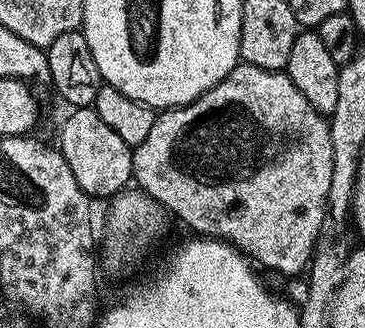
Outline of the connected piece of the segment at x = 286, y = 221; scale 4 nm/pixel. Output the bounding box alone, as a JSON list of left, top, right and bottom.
[133,61,332,275]

